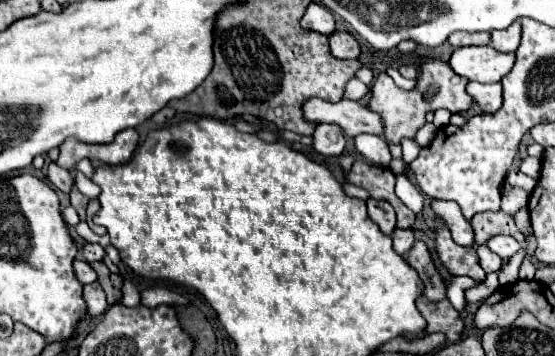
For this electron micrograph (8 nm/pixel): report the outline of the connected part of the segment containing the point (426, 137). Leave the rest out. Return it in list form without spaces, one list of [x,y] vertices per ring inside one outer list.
[[[426,123],[415,135],[414,140],[421,146],[427,147],[433,141],[438,129],[433,123]]]

